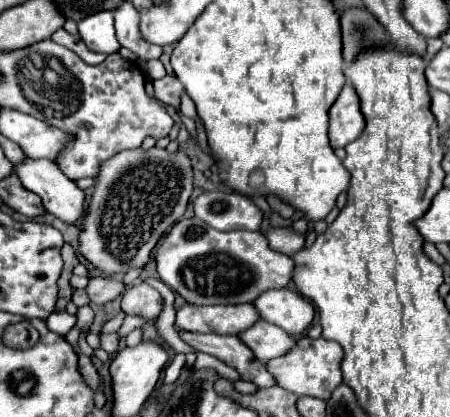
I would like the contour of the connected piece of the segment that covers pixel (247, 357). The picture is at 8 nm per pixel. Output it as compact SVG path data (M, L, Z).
M180 328L178 336L190 344L198 352L212 354L226 362L228 366L236 368L242 376L242 380L254 382L258 388L268 388L276 384L276 380L268 374L266 364L260 362L248 346L244 346L238 336L224 336L224 334L196 334L196 332L184 332Z

